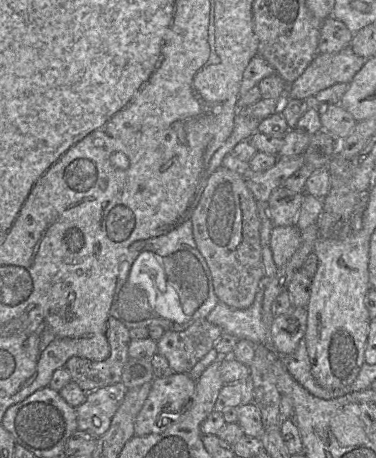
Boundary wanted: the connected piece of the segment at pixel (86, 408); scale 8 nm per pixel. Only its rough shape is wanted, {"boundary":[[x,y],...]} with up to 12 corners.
{"boundary":[[119,382],[87,393],[77,429],[102,436],[127,390]]}

